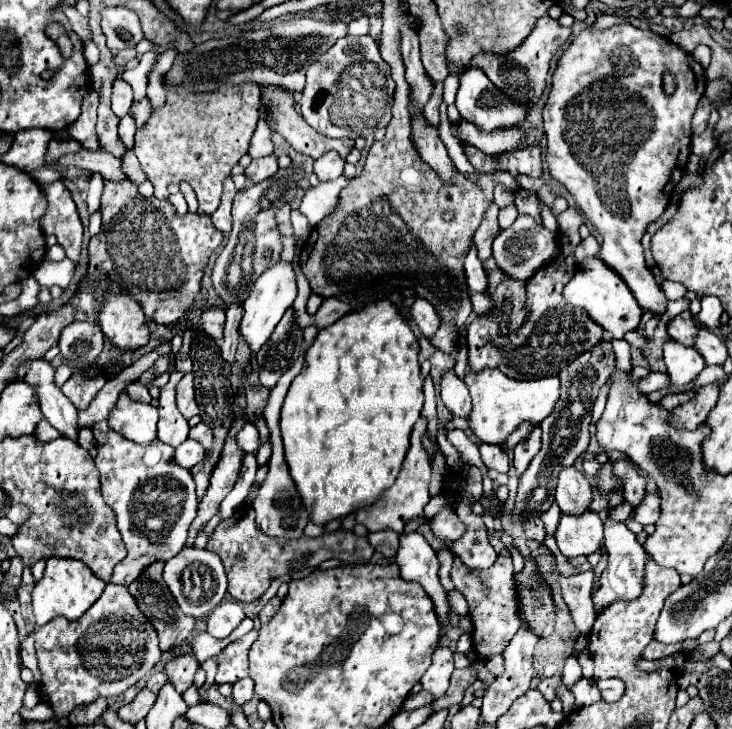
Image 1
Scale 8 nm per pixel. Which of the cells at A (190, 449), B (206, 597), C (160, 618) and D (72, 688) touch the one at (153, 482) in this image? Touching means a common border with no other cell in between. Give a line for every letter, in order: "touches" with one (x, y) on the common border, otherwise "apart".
A: touches (178, 464)
B: touches (175, 555)
C: touches (143, 570)
D: touches (118, 584)

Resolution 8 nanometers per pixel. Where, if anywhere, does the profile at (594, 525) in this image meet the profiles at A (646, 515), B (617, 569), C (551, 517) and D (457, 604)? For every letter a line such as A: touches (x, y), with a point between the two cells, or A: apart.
A: apart
B: touches (602, 531)
C: touches (557, 525)
D: apart

